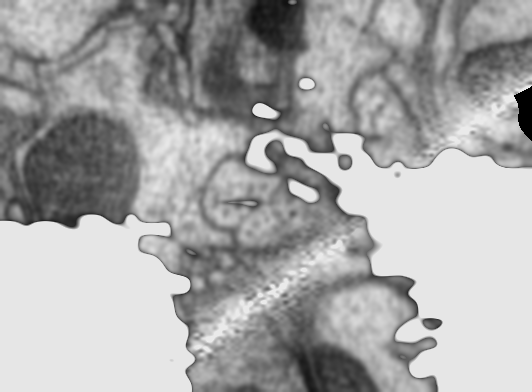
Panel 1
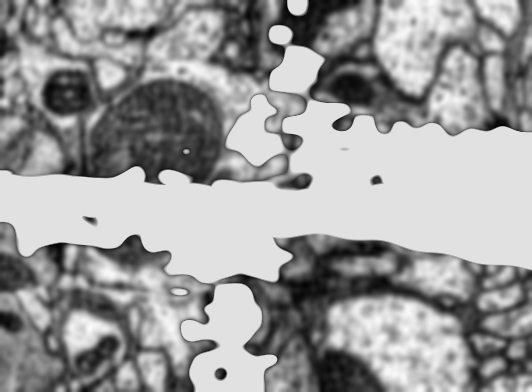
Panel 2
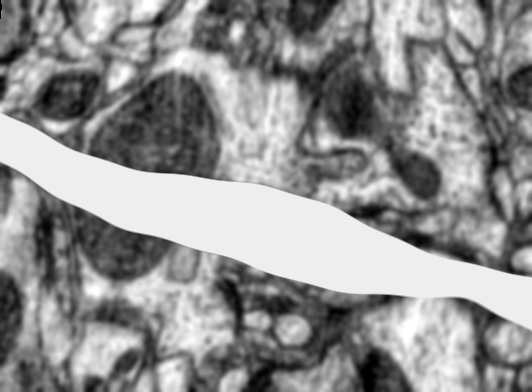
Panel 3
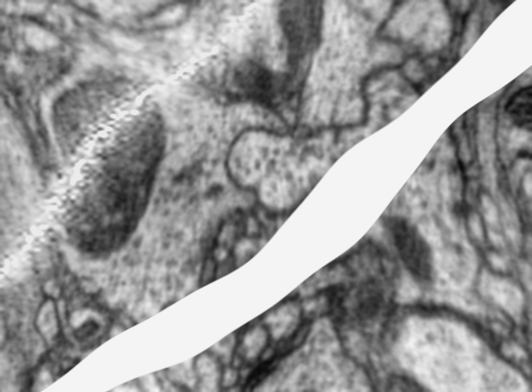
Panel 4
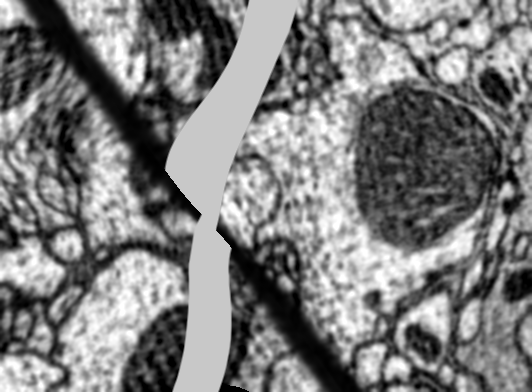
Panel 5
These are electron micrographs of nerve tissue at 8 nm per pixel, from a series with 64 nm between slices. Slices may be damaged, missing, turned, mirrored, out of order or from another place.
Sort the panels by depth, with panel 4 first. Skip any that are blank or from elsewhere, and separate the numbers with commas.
4, 1, 5, 2, 3

